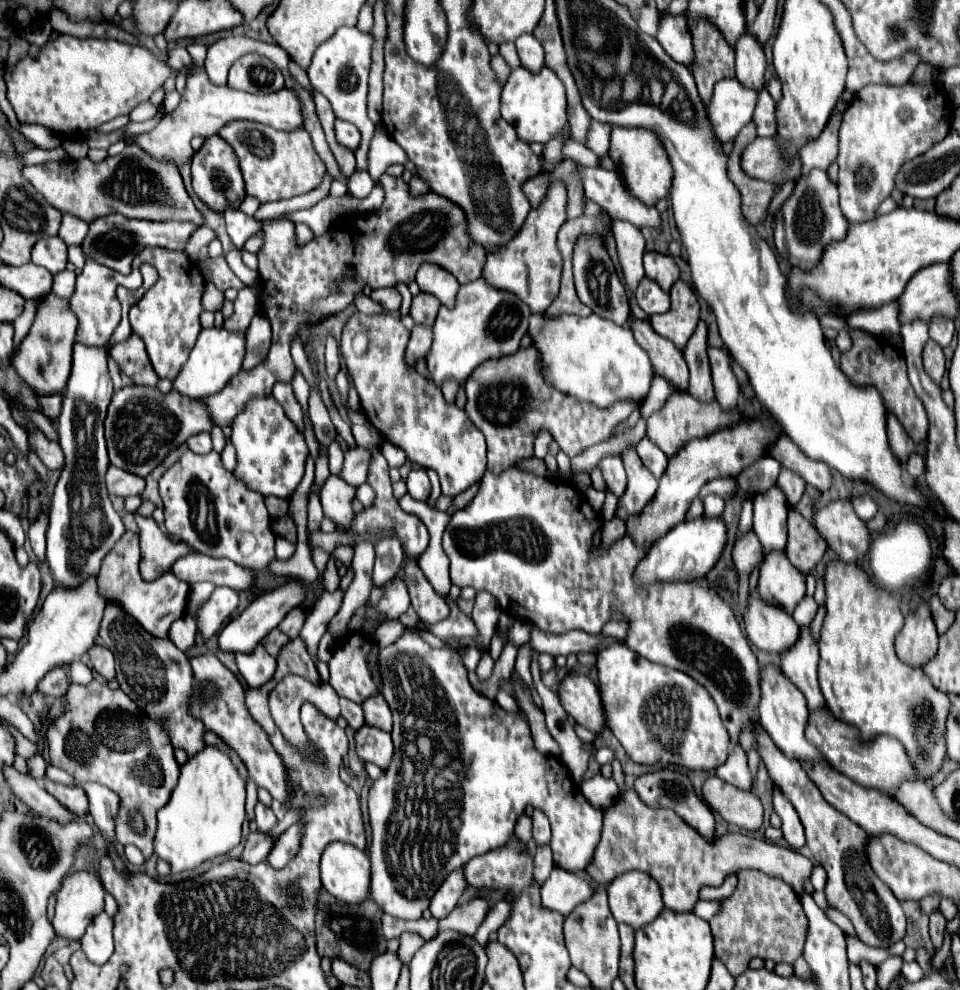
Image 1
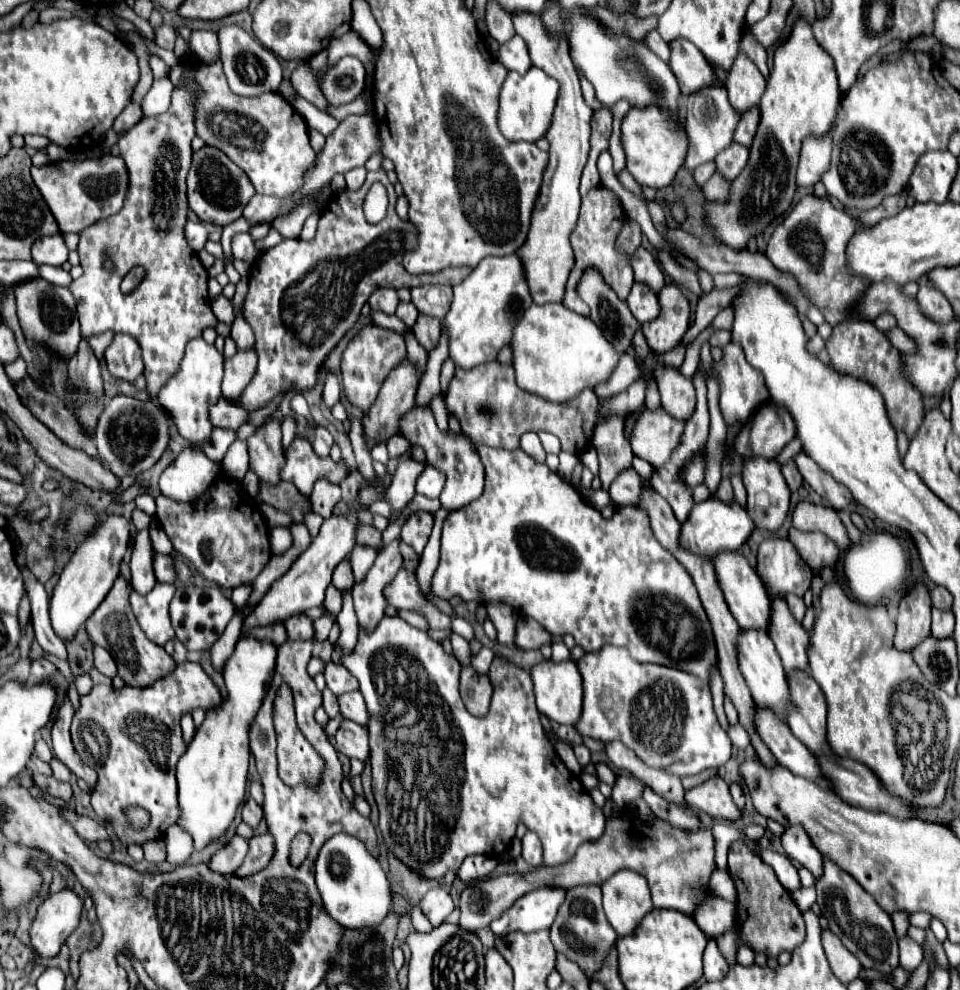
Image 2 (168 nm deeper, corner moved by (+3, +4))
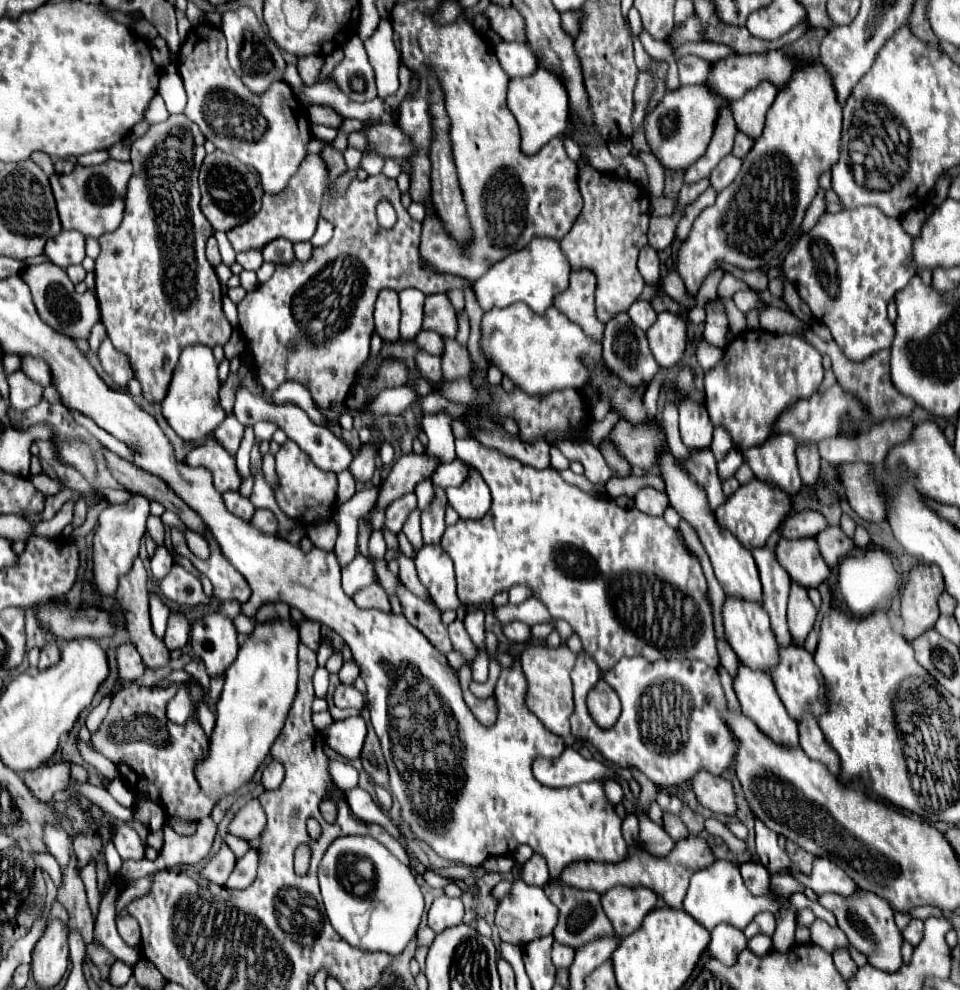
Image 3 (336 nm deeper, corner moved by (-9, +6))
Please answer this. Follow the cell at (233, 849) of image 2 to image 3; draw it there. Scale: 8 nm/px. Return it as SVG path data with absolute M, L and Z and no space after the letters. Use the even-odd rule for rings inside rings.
M222 844L220 852L202 868L200 876L214 882L214 884L218 884L218 886L224 886L226 878L234 870L234 864L236 864L236 858L234 858L232 850L226 844Z

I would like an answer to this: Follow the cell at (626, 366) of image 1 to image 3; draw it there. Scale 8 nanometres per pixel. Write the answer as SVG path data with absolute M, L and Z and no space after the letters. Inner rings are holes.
M512 304L508 308L492 308L490 312L482 314L480 322L482 338L480 338L480 350L488 364L494 364L504 376L508 376L522 392L530 396L548 394L552 390L564 390L564 388L582 388L588 384L588 370L580 362L580 356L588 354L592 358L602 358L602 346L588 338L580 326L570 322L564 314L560 314L554 306L550 306L544 314L534 314L526 304Z

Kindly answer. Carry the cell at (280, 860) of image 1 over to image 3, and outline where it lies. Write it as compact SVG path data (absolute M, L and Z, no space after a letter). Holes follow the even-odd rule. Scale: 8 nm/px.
M248 850L234 866L234 872L230 874L230 878L226 880L226 888L230 890L244 890L246 886L250 886L256 878L256 868L258 868L258 852L256 850Z

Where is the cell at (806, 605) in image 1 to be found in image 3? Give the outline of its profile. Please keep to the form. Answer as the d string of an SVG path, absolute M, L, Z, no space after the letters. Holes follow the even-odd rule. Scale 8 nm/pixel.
M792 582L790 600L788 600L788 628L798 646L804 646L814 626L814 620L816 620L816 608L808 598L806 588Z

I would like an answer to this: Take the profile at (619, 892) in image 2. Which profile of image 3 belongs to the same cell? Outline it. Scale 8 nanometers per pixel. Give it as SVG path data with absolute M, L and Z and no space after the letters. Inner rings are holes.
M614 886L602 898L602 908L620 938L636 932L648 912L654 910L656 892L644 886Z

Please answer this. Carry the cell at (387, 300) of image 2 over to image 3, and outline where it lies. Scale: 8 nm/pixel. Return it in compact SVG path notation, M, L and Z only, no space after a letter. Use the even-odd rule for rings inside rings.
M382 290L378 294L376 310L374 310L376 334L386 342L396 342L396 338L398 338L398 322L400 322L398 294L394 290Z

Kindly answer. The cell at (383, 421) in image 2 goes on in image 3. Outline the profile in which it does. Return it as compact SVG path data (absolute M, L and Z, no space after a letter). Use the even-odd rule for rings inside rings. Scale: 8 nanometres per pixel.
M362 446L360 448L360 454L352 460L350 464L350 474L356 482L368 482L374 474L374 458L376 458L376 452L372 446Z

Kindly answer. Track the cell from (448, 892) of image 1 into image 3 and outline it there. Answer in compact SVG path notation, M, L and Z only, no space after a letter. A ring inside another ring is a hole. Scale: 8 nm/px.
M440 896L434 900L432 908L428 910L428 926L440 934L442 930L456 926L462 922L464 916L464 906L460 898L450 898L450 896Z

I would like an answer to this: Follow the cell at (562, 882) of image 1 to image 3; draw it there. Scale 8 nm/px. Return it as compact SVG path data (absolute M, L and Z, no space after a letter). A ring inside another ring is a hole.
M516 874L512 888L510 888L510 894L506 894L506 898L502 898L496 908L494 924L498 928L500 940L510 942L514 946L522 946L526 942L532 942L534 938L542 938L542 936L552 934L556 922L558 922L558 908L546 898L544 890L524 884L522 878L518 878L518 874Z

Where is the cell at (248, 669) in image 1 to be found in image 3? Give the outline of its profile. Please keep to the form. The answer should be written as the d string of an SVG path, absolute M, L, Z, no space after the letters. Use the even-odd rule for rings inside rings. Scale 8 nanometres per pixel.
M264 622L256 624L254 632L246 638L246 642L238 650L236 662L226 670L224 678L224 690L220 694L220 700L216 704L216 728L210 736L210 756L208 760L200 762L196 766L196 778L206 794L214 796L216 800L222 800L226 794L236 792L240 786L252 780L258 766L268 756L274 740L278 738L286 716L290 712L290 706L296 696L296 684L298 684L298 626L292 622Z

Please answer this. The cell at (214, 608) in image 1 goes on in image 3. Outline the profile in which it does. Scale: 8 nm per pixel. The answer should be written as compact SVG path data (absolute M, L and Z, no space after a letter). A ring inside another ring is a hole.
M212 612L204 620L196 620L192 626L192 648L194 648L196 656L204 662L210 678L222 676L228 670L228 666L234 662L236 652L238 652L238 636L236 636L232 620L218 612Z

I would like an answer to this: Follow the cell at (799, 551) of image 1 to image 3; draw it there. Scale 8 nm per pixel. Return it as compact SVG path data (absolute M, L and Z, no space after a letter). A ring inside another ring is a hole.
M828 526L826 530L822 530L816 536L816 542L820 546L820 552L826 560L826 564L830 564L830 568L836 568L836 564L846 558L850 554L850 550L854 548L852 538L848 538L840 526Z

